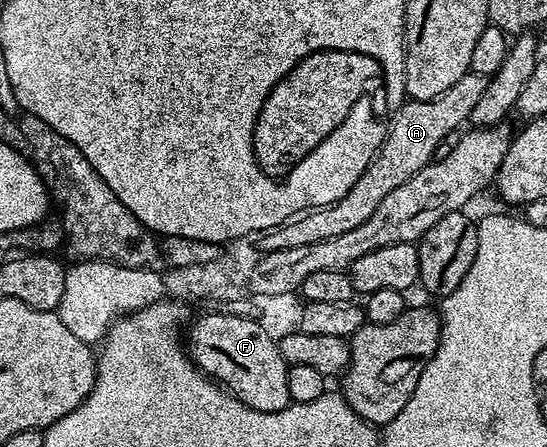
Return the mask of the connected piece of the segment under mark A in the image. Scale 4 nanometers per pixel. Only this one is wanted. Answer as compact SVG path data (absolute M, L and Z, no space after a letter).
M465 74L440 96L432 100L415 102L407 100L400 109L393 111L394 119L390 122L390 131L385 131L382 145L378 147L374 159L364 168L364 172L352 184L352 188L344 196L340 196L327 206L315 205L300 214L294 214L288 221L282 222L274 229L265 231L256 245L260 251L283 250L284 248L304 248L304 244L316 244L320 240L332 240L332 236L340 236L344 232L364 224L380 200L400 188L404 180L412 180L420 168L434 161L434 153L448 132L467 125L472 108L476 108L476 100L480 100L480 92L484 92L488 78L484 74Z

